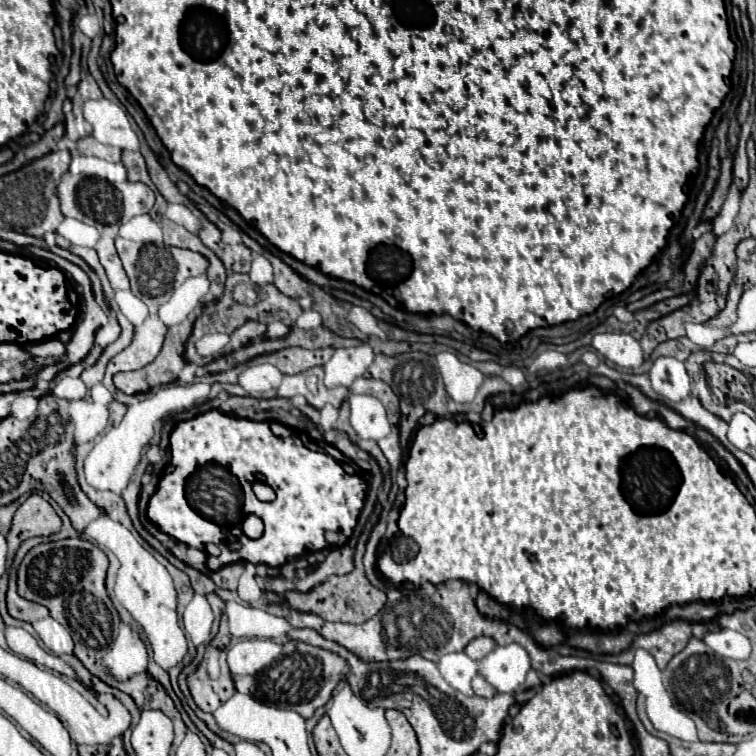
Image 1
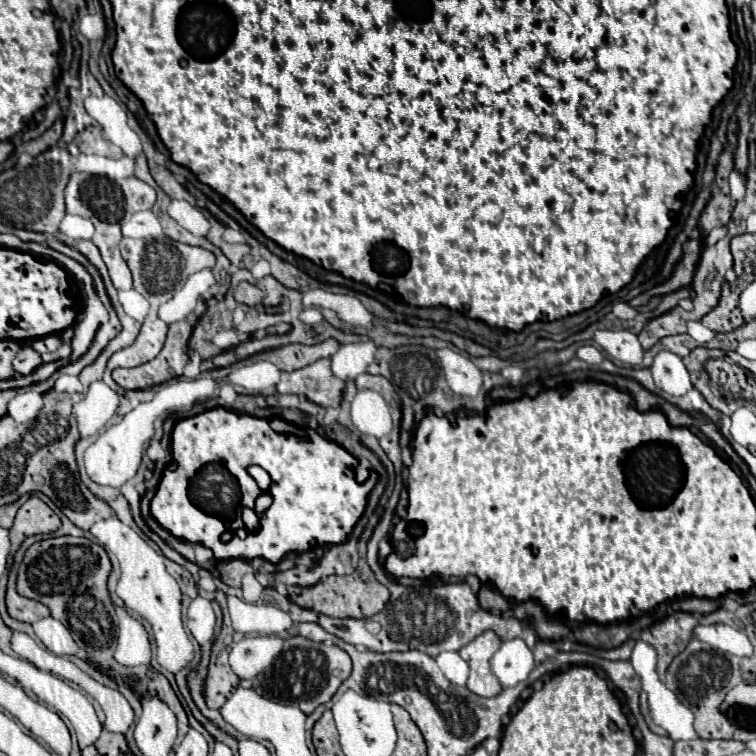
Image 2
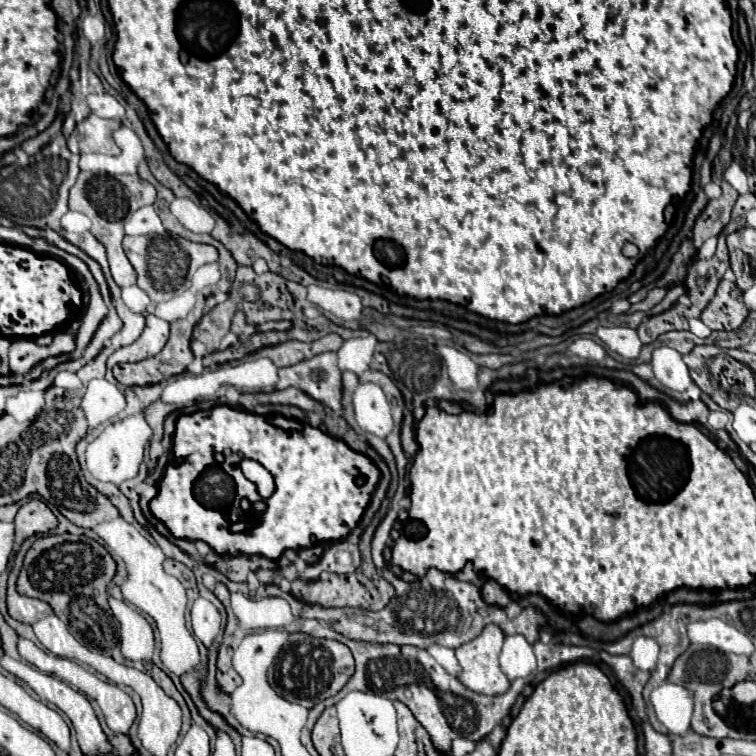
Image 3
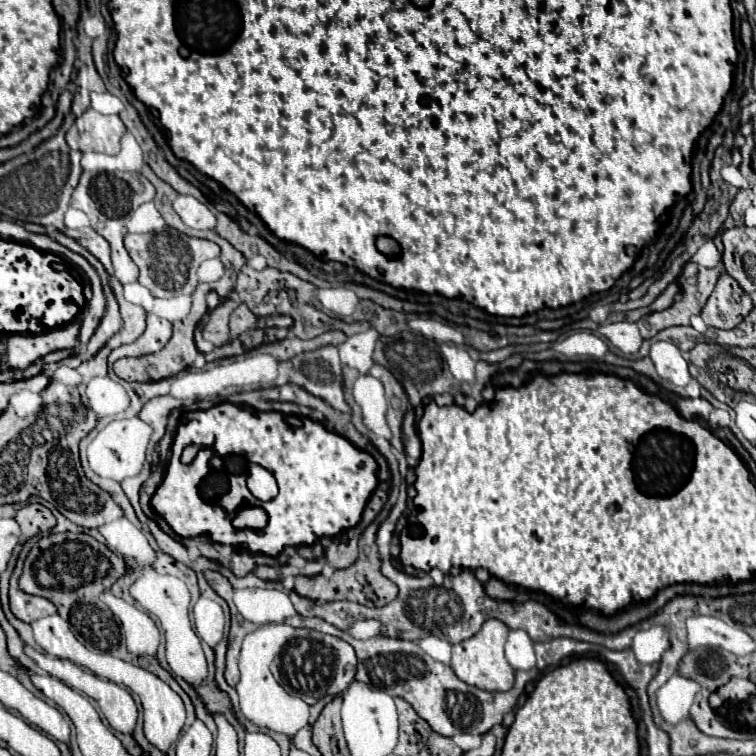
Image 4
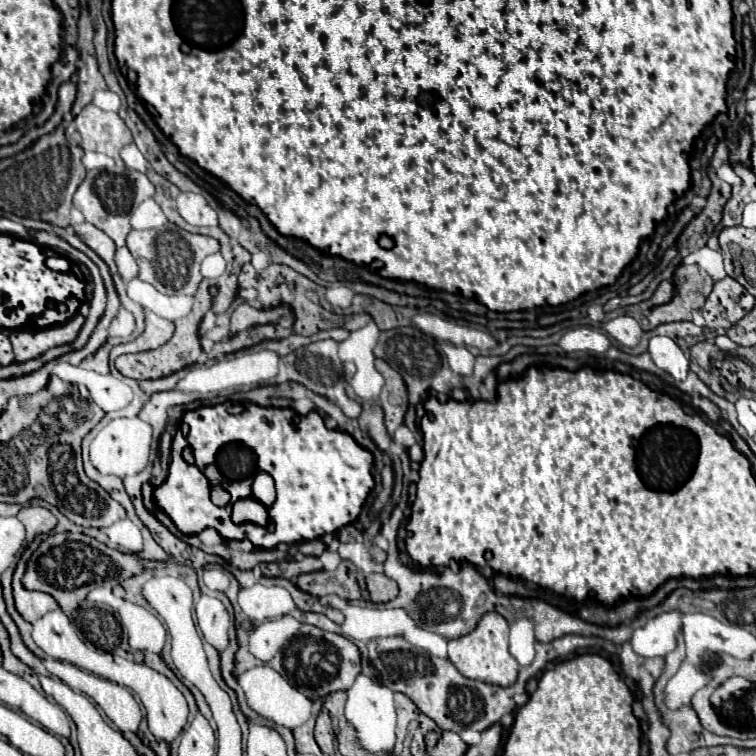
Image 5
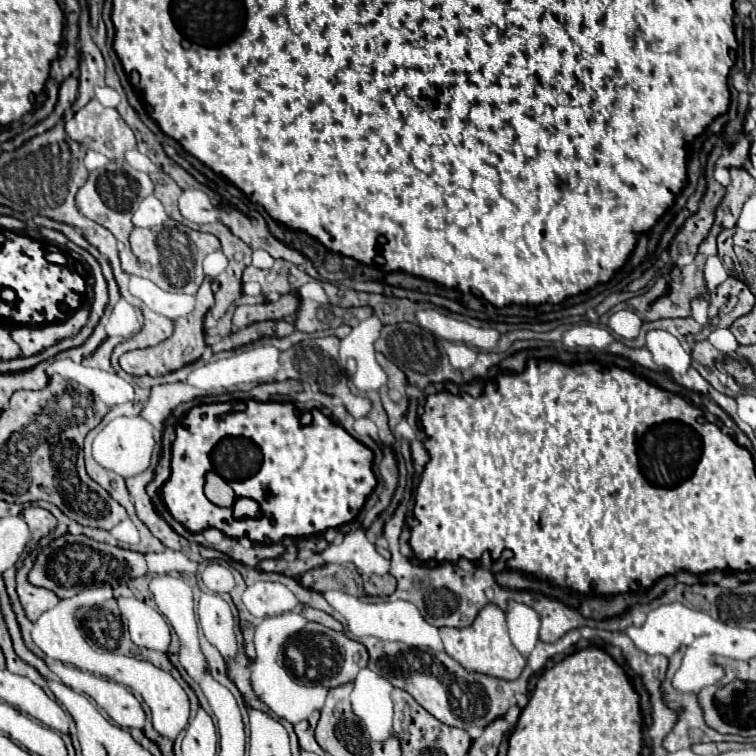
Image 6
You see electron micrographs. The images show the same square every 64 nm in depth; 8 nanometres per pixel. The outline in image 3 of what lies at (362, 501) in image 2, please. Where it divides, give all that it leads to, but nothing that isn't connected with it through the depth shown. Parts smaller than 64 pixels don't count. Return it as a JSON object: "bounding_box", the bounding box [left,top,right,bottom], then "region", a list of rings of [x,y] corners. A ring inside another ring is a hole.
{"bounding_box":[150,406,380,560],"region":[[[214,406],[214,408],[210,408],[210,410],[194,412],[194,414],[190,414],[190,416],[180,416],[178,422],[176,422],[176,432],[174,432],[174,440],[172,440],[172,456],[174,456],[174,462],[176,462],[176,464],[170,464],[170,466],[166,468],[166,474],[164,474],[164,478],[162,478],[162,482],[160,482],[160,488],[158,488],[158,494],[156,494],[156,498],[150,502],[152,514],[154,514],[158,520],[162,520],[174,536],[184,536],[184,538],[188,538],[188,540],[204,540],[216,554],[228,554],[228,556],[238,556],[238,554],[248,554],[248,556],[252,556],[252,554],[260,554],[260,556],[266,556],[266,558],[270,558],[270,560],[278,560],[278,558],[282,556],[282,552],[288,550],[288,548],[300,550],[300,548],[312,548],[312,546],[316,546],[316,544],[320,544],[320,542],[344,540],[344,538],[350,534],[350,530],[356,528],[358,520],[362,518],[362,514],[364,514],[364,510],[366,510],[366,506],[368,506],[368,502],[370,502],[372,492],[374,492],[374,488],[376,488],[376,484],[378,484],[378,480],[380,480],[380,470],[378,470],[364,454],[354,452],[354,450],[348,448],[342,440],[336,440],[336,438],[324,434],[324,432],[318,430],[318,428],[312,428],[312,426],[305,424],[304,432],[286,431],[282,430],[282,428],[272,426],[264,416],[250,414],[250,412],[246,412],[246,410],[236,410],[236,408],[230,408],[230,406]],[[216,454],[242,454],[242,458],[260,462],[260,464],[274,476],[276,490],[274,490],[274,494],[266,500],[268,508],[266,508],[266,512],[264,512],[262,516],[256,518],[256,524],[250,528],[250,532],[240,532],[240,534],[230,532],[230,526],[226,524],[224,514],[218,512],[218,510],[214,510],[214,508],[208,508],[208,506],[210,506],[210,494],[218,494],[218,492],[220,492],[220,482],[218,482],[218,480],[220,480],[220,474],[232,474],[232,476],[236,478],[236,474],[234,474],[236,470],[234,470],[232,466],[228,466],[230,470],[222,470],[222,464],[218,464],[216,458],[214,458]],[[358,476],[366,476],[366,482],[364,482],[362,486],[356,484],[356,478],[358,478]]]}

